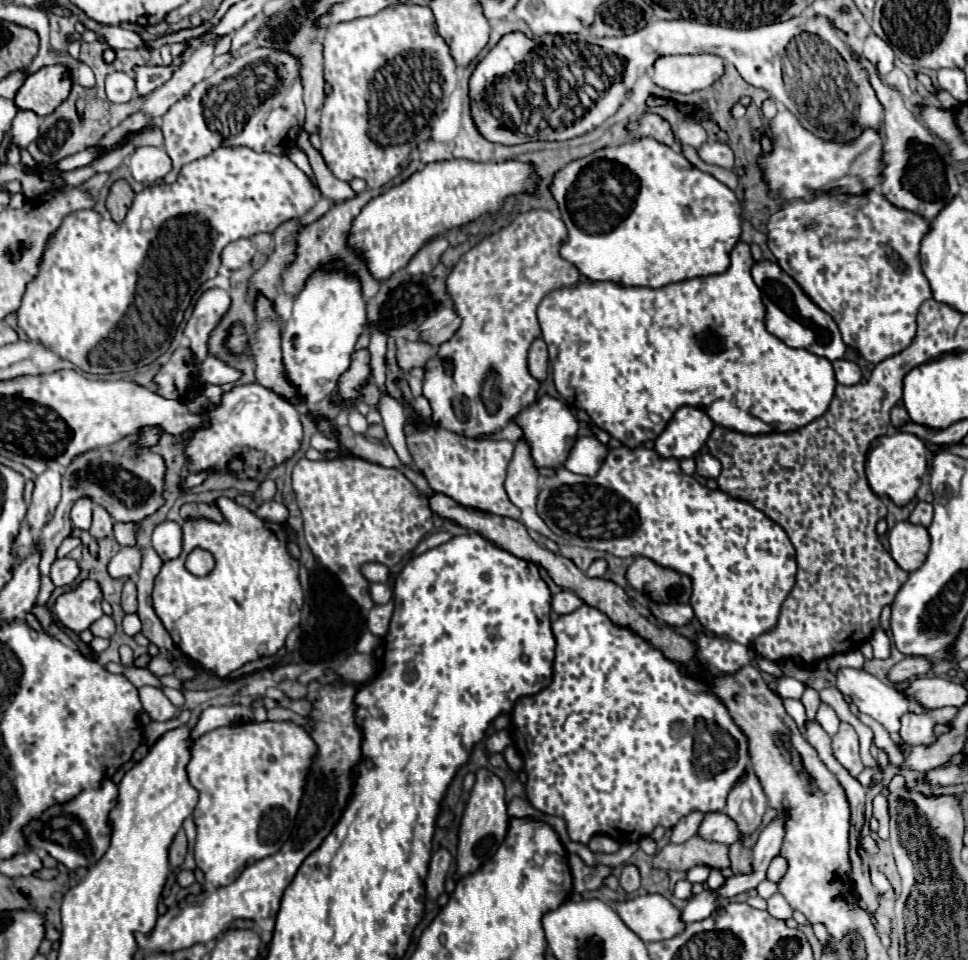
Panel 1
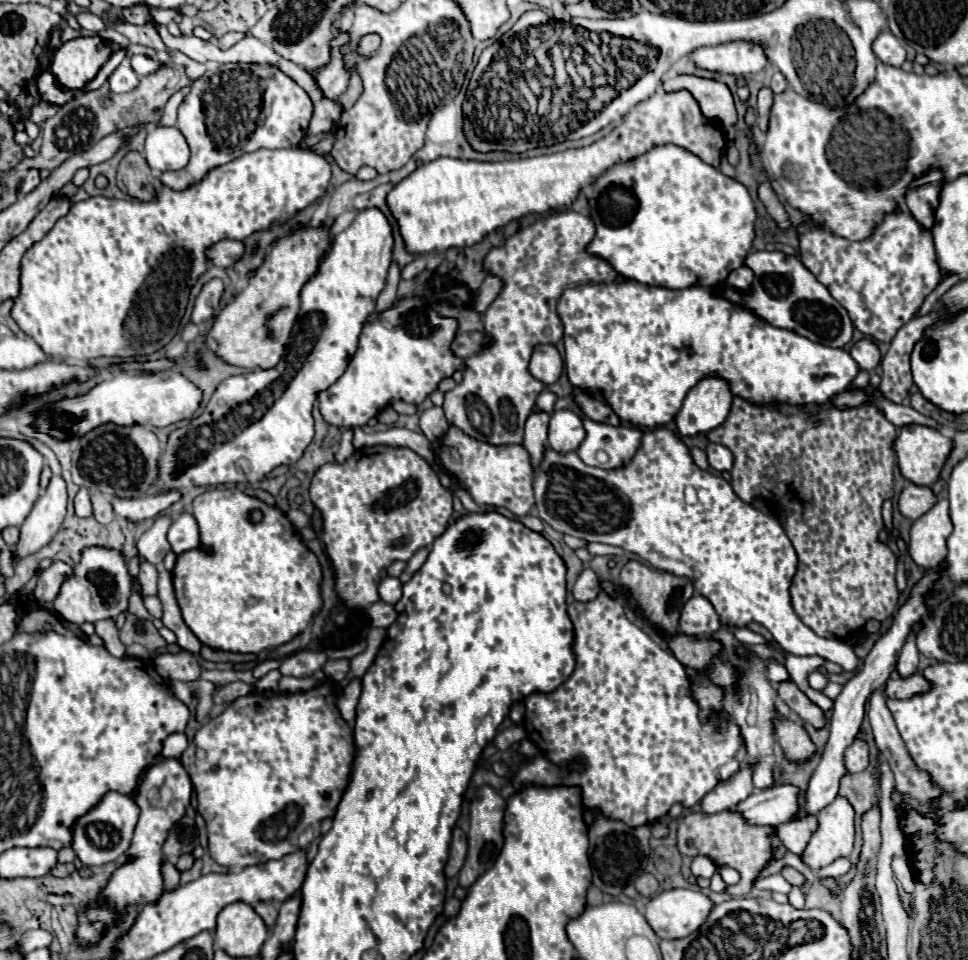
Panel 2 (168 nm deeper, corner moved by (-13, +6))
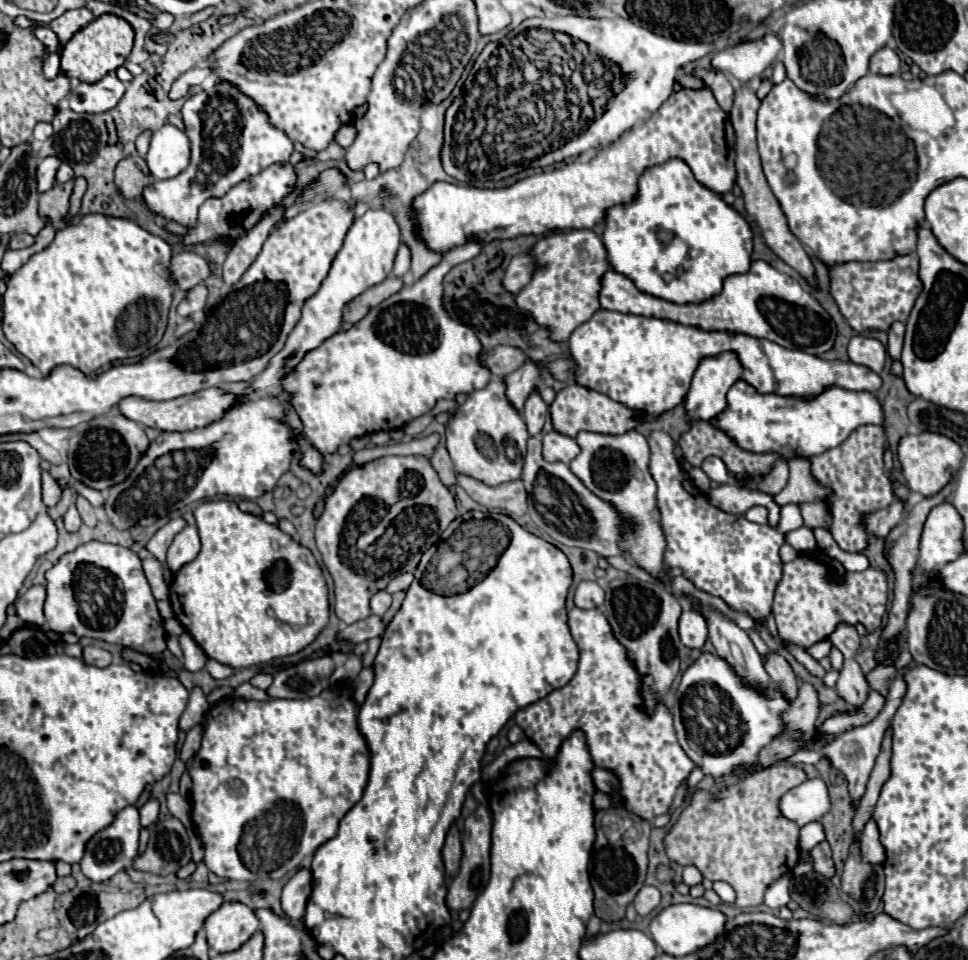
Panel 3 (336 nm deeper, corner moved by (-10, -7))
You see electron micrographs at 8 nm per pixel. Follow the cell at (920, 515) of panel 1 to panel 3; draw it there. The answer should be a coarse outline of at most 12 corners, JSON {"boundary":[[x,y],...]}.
{"boundary":[[905,504],[869,512],[861,518],[867,532],[885,538],[903,518]]}

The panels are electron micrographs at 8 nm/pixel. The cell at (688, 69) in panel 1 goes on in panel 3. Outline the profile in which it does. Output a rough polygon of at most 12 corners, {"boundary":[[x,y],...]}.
{"boundary":[[767,32],[719,50],[711,66],[749,82],[775,62],[781,38]]}

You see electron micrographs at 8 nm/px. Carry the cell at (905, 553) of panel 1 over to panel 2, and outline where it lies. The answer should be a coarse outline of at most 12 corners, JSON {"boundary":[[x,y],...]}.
{"boundary":[[940,499],[910,527],[910,557],[936,569],[952,533]]}

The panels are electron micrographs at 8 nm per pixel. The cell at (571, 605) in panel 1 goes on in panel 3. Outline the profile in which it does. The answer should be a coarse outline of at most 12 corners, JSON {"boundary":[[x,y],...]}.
{"boundary":[[581,582],[575,590],[577,608],[603,604],[603,588],[597,582]]}

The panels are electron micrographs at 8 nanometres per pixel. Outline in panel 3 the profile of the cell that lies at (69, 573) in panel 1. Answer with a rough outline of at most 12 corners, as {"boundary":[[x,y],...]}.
{"boundary":[[31,586],[9,606],[25,624],[43,626],[45,586]]}

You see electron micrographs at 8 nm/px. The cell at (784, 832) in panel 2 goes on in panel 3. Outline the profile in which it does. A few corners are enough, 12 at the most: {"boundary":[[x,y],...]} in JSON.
{"boundary":[[809,822],[801,828],[799,848],[813,850],[825,840],[823,824]]}

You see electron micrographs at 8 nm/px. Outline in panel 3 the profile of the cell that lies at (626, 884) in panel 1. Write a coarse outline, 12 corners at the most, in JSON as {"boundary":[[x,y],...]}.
{"boundary":[[643,886],[633,906],[639,916],[647,916],[659,904],[655,886]]}

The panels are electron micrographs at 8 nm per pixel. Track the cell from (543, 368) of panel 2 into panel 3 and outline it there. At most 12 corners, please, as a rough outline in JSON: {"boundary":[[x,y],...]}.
{"boundary":[[525,362],[503,378],[505,396],[523,410],[529,392],[539,386],[541,372]]}

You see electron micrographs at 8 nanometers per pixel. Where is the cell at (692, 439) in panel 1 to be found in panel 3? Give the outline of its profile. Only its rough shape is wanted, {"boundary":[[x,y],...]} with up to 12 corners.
{"boundary":[[735,352],[701,358],[687,394],[691,420],[711,420],[741,378]]}

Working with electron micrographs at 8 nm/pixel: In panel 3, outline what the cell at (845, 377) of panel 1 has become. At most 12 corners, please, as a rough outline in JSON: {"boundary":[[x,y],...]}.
{"boundary":[[857,334],[847,350],[853,364],[881,372],[887,352],[877,338]]}

